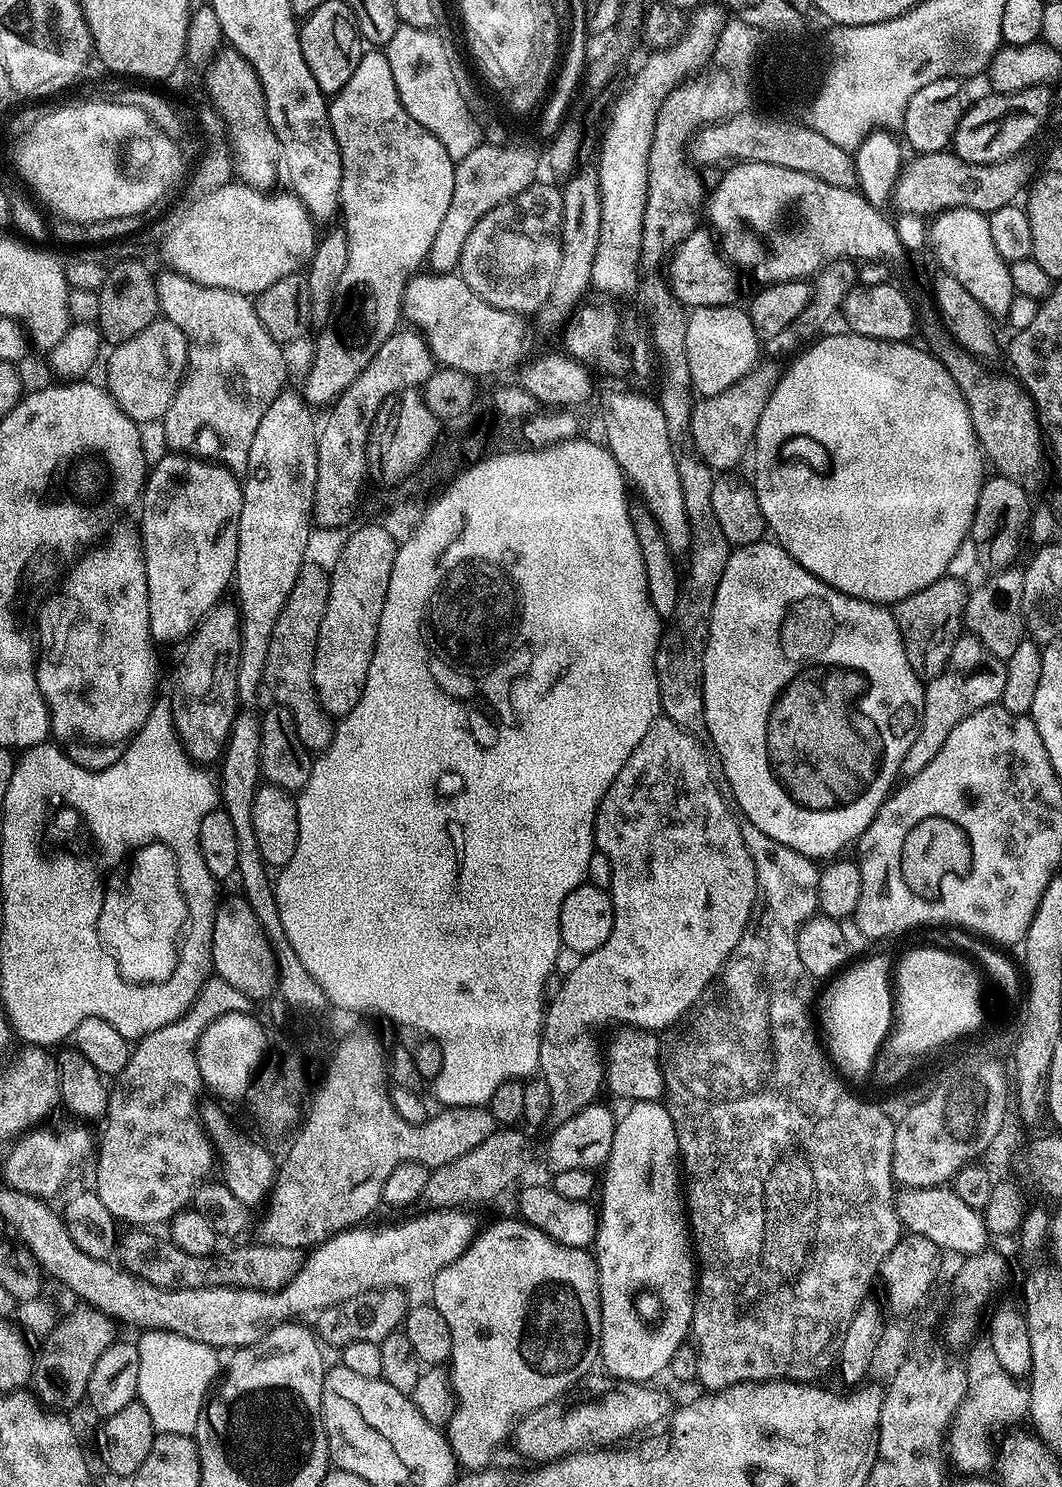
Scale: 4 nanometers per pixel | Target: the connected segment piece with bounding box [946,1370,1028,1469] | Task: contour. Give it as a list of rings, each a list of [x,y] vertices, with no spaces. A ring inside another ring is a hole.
[[[992,1370],[992,1380],[979,1380],[969,1387],[960,1408],[952,1417],[946,1436],[946,1448],[950,1460],[960,1468],[988,1468],[994,1464],[994,1450],[990,1448],[988,1423],[992,1416],[1028,1416],[1028,1393],[1023,1387],[1012,1388],[1008,1380],[1000,1380],[1000,1371]]]

